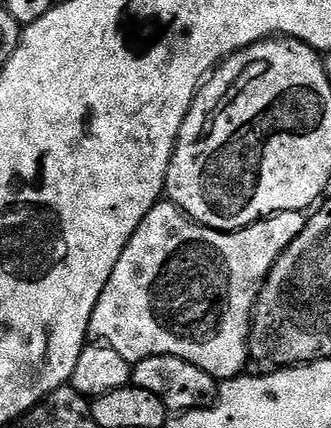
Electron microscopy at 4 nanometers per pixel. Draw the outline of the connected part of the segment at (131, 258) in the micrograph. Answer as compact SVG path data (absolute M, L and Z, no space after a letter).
M161 202L154 205L150 214L146 214L146 218L142 218L138 230L134 230L130 242L122 250L122 258L118 258L118 266L114 266L114 270L110 274L110 282L106 282L106 286L94 306L94 314L90 318L88 327L89 333L97 341L109 344L111 348L118 350L118 354L122 354L122 358L126 358L131 365L151 356L173 356L182 358L186 362L194 362L194 366L198 366L198 370L206 370L206 374L210 374L217 382L232 380L245 371L244 363L249 363L250 360L248 335L252 329L252 311L264 285L264 280L270 274L274 262L278 262L278 258L286 250L286 246L290 246L290 242L294 242L294 238L298 238L298 234L302 234L305 223L304 212L276 212L268 219L260 220L248 228L239 228L237 232L219 232L213 228L196 224L177 204Z

